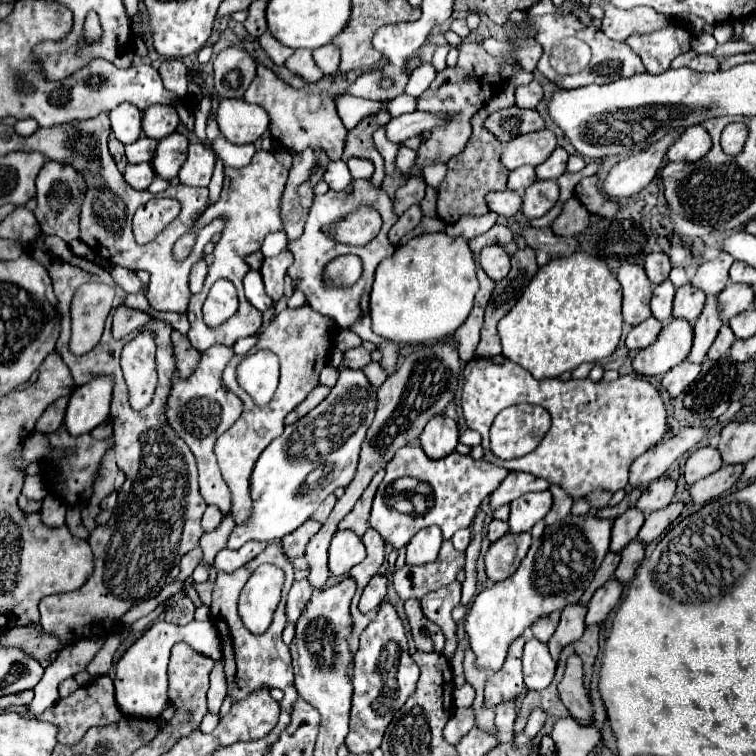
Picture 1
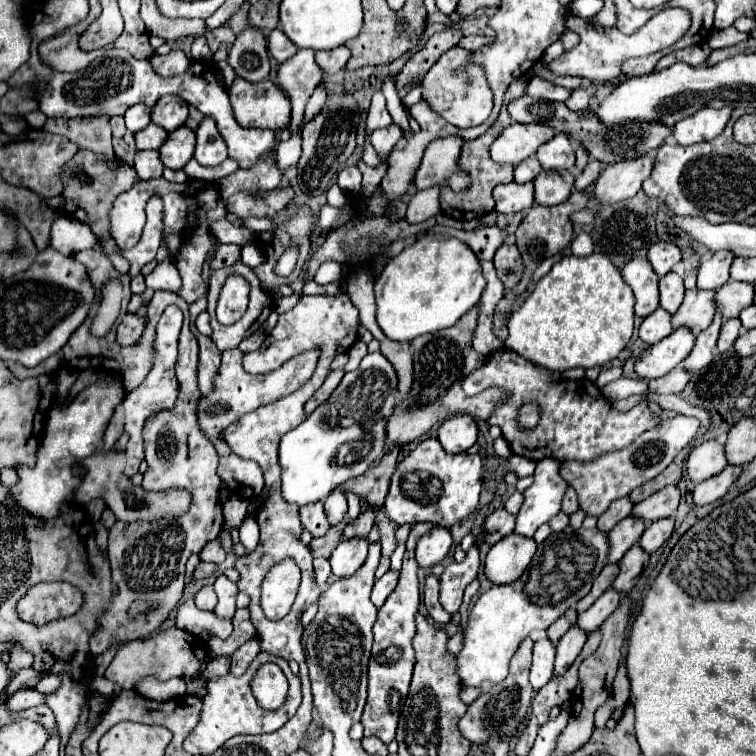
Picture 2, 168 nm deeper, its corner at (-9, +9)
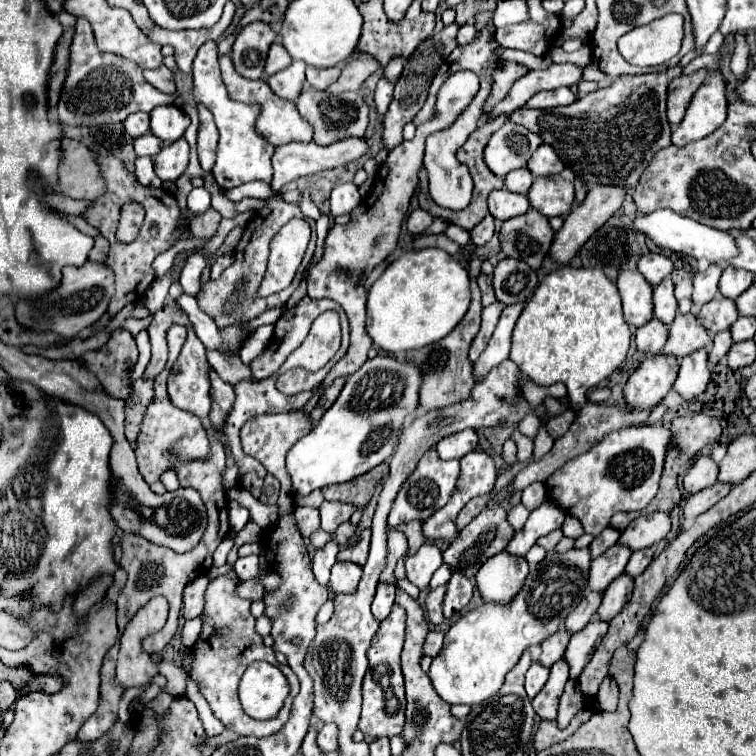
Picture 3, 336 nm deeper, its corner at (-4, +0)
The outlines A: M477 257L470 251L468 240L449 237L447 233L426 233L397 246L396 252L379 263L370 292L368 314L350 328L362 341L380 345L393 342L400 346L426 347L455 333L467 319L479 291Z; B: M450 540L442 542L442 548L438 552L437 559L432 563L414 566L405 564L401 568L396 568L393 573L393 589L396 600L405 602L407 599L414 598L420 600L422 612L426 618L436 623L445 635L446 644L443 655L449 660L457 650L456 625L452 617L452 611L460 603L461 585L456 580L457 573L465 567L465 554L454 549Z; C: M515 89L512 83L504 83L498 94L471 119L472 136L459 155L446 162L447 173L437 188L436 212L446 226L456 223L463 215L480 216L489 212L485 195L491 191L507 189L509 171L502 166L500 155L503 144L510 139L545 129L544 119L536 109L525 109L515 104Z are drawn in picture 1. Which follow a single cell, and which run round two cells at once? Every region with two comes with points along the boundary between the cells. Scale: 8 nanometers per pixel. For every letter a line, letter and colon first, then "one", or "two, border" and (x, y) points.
A: two, border (369, 314), (371, 328), (387, 341)
B: two, border (455, 580), (428, 592), (421, 600)
C: two, border (515, 104), (494, 110), (483, 123), (502, 144)

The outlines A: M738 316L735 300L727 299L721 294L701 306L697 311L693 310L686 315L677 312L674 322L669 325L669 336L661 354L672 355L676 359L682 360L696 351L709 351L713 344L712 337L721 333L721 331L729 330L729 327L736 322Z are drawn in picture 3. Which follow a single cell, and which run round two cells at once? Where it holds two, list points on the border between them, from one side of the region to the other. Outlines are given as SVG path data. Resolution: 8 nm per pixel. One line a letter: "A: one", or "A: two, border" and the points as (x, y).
A: two, border (696, 311), (697, 320), (712, 336)

